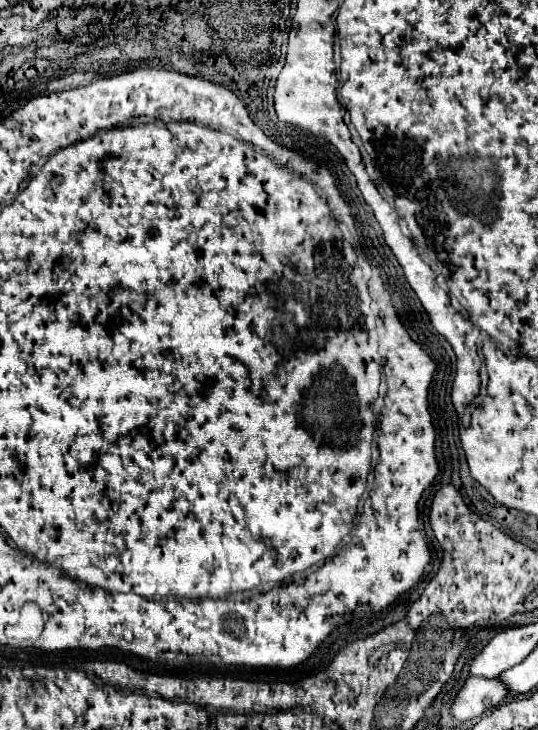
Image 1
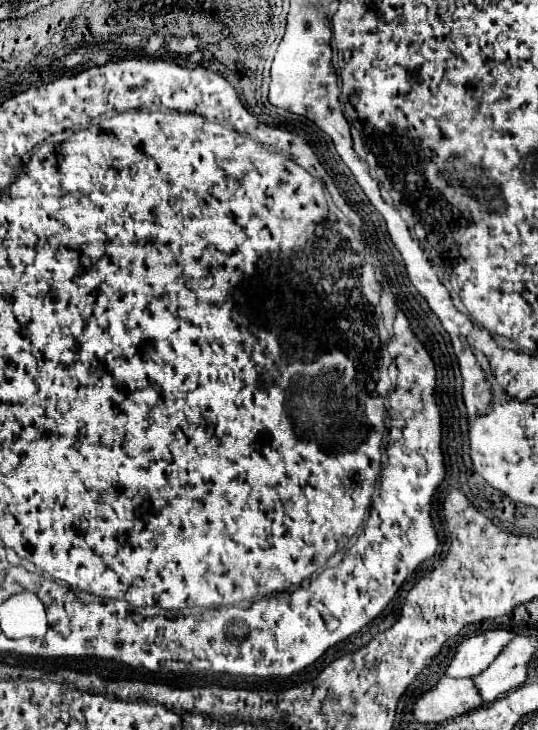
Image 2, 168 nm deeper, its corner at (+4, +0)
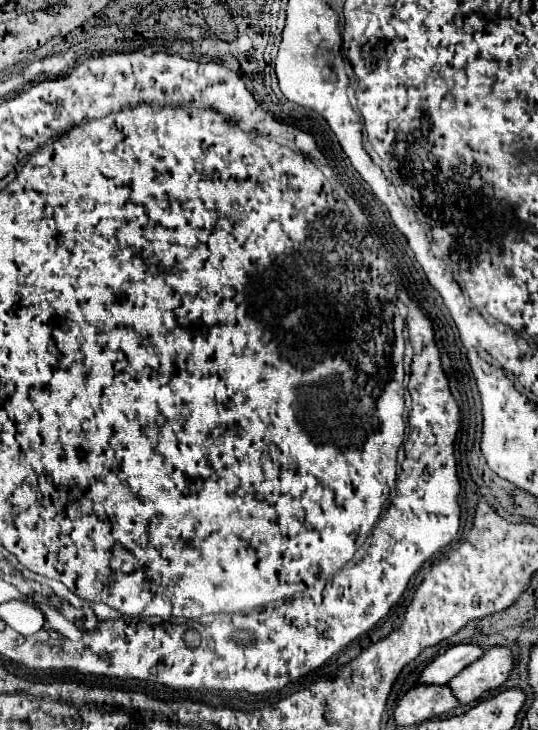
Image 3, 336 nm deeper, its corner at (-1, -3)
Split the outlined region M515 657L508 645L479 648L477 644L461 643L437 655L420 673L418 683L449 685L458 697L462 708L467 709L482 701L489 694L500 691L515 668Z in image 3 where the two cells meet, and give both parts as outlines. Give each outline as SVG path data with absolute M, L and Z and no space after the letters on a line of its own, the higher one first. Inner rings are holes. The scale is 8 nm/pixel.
M461 643L447 648L437 655L420 673L418 683L449 685L459 672L479 661L486 649L477 644Z
M508 645L486 649L479 661L459 672L450 680L449 687L458 697L462 708L467 709L489 694L500 691L515 668L515 657Z

